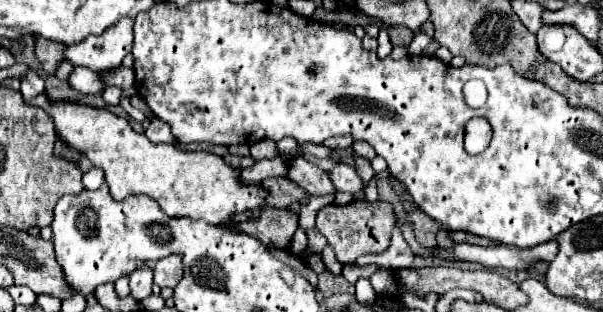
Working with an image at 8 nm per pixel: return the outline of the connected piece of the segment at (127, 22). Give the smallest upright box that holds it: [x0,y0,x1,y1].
[66,18,134,72]

